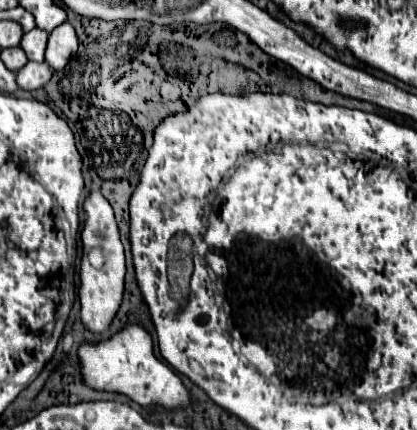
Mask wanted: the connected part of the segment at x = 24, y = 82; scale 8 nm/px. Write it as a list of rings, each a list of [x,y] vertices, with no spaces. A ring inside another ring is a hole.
[[[27,63],[23,69],[17,71],[17,85],[23,91],[35,91],[41,89],[49,79],[51,79],[53,71],[47,69],[47,63]]]

